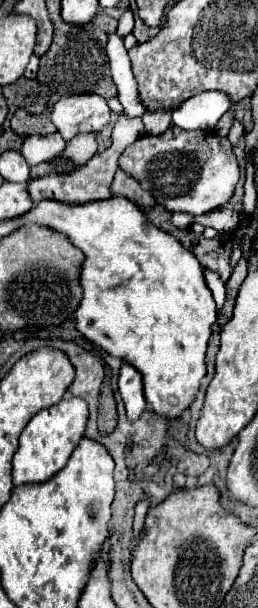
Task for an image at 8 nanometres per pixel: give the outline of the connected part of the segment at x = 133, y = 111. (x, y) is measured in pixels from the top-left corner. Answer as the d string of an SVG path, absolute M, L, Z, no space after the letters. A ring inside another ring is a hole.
M116 33L110 35L110 41L108 41L108 57L110 57L112 79L118 87L118 99L124 107L122 115L140 117L146 111L146 107L142 105L142 101L138 97L138 87L136 87L136 79L132 75L128 51Z

